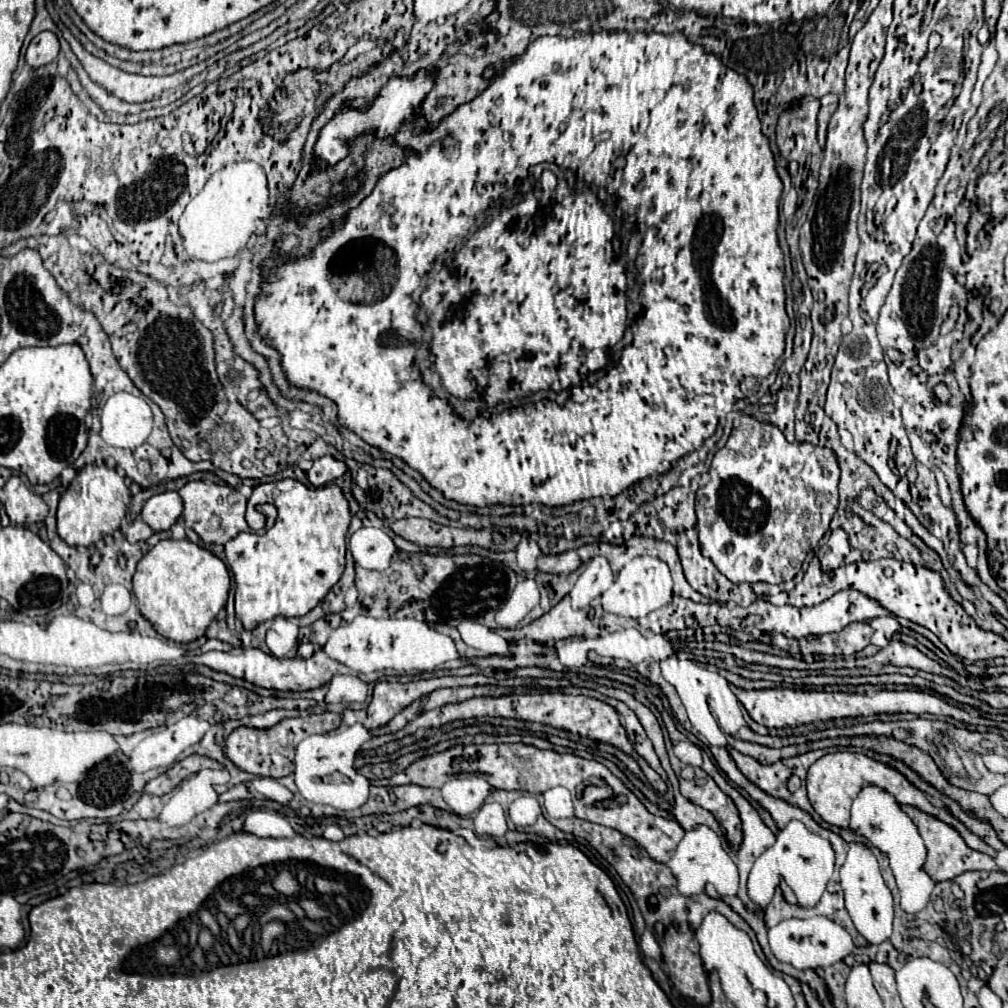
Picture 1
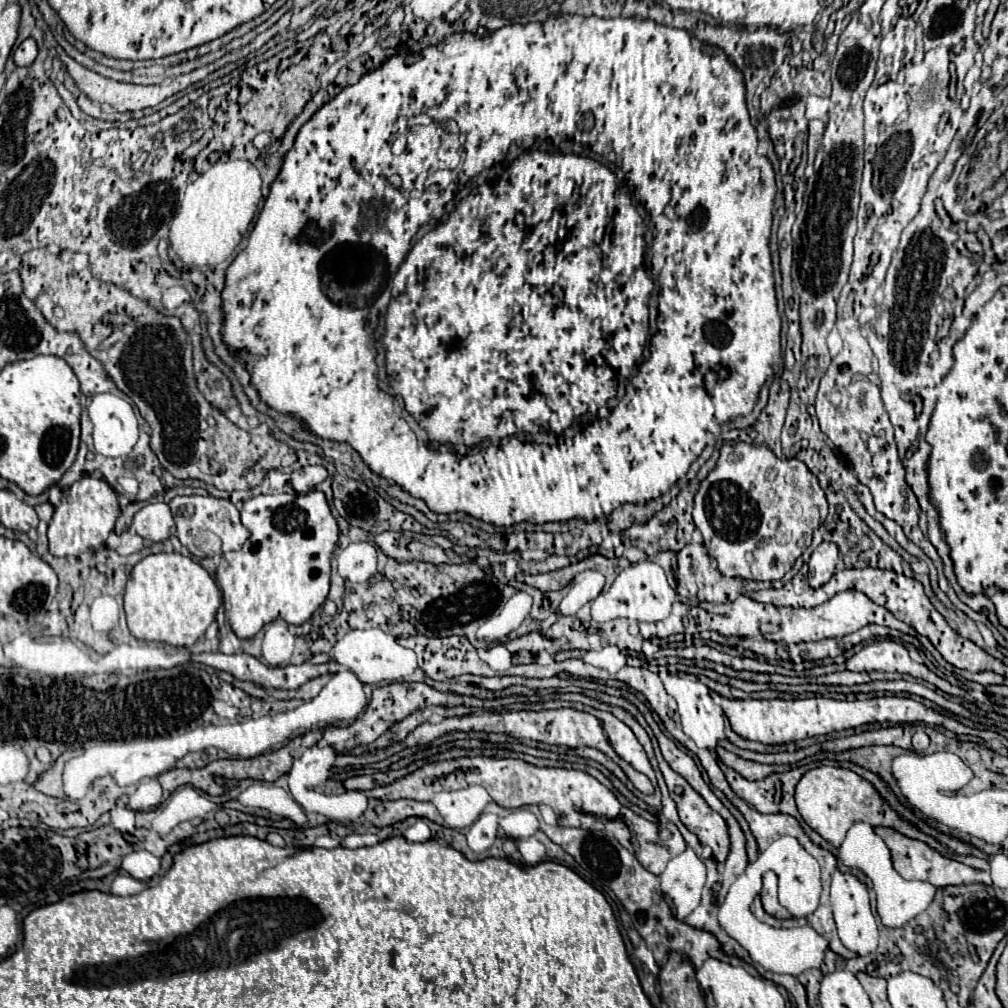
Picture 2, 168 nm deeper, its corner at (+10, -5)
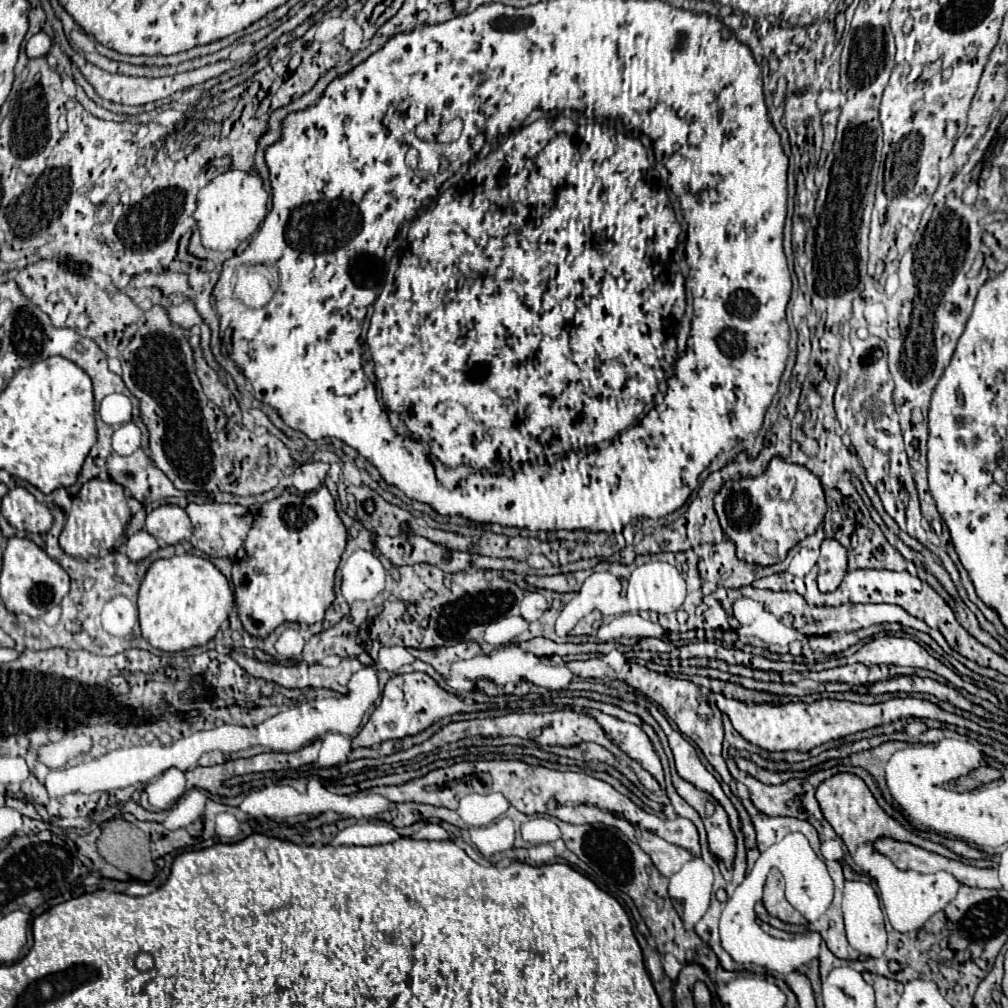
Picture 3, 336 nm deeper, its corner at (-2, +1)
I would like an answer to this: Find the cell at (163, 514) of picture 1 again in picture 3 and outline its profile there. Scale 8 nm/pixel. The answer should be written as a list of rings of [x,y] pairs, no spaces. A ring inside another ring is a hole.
[[[161,505],[147,515],[147,531],[163,545],[175,545],[191,539],[191,521],[183,507]]]

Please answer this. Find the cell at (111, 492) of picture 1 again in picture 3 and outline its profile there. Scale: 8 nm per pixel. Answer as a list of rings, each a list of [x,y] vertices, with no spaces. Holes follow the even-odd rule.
[[[91,479],[73,497],[73,505],[67,513],[67,523],[59,535],[59,545],[67,555],[87,559],[89,555],[97,555],[101,549],[111,549],[117,537],[123,535],[129,517],[131,511],[127,505],[125,489],[115,481]]]

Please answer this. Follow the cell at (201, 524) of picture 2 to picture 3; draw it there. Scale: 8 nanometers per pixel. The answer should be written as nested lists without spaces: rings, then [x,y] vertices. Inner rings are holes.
[[[207,501],[207,503],[189,503],[185,507],[191,523],[193,523],[193,545],[207,553],[209,557],[229,557],[233,559],[237,549],[243,545],[251,525],[253,525],[253,515],[247,507],[237,505],[237,503],[215,503],[215,501]]]

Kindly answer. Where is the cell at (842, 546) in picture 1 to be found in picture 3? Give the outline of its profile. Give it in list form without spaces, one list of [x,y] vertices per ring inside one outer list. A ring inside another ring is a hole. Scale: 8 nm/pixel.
[[[825,539],[821,543],[819,555],[819,589],[821,591],[835,591],[847,573],[847,549],[839,545],[835,539]]]

